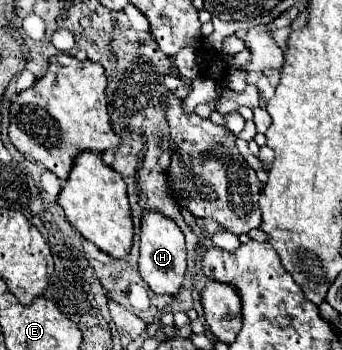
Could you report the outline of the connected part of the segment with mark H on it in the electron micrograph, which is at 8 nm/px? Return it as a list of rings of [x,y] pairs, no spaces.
[[[146,211],[142,215],[142,233],[140,233],[140,261],[138,269],[148,287],[158,295],[178,295],[186,277],[186,243],[184,233],[178,225],[164,217],[162,213]]]

